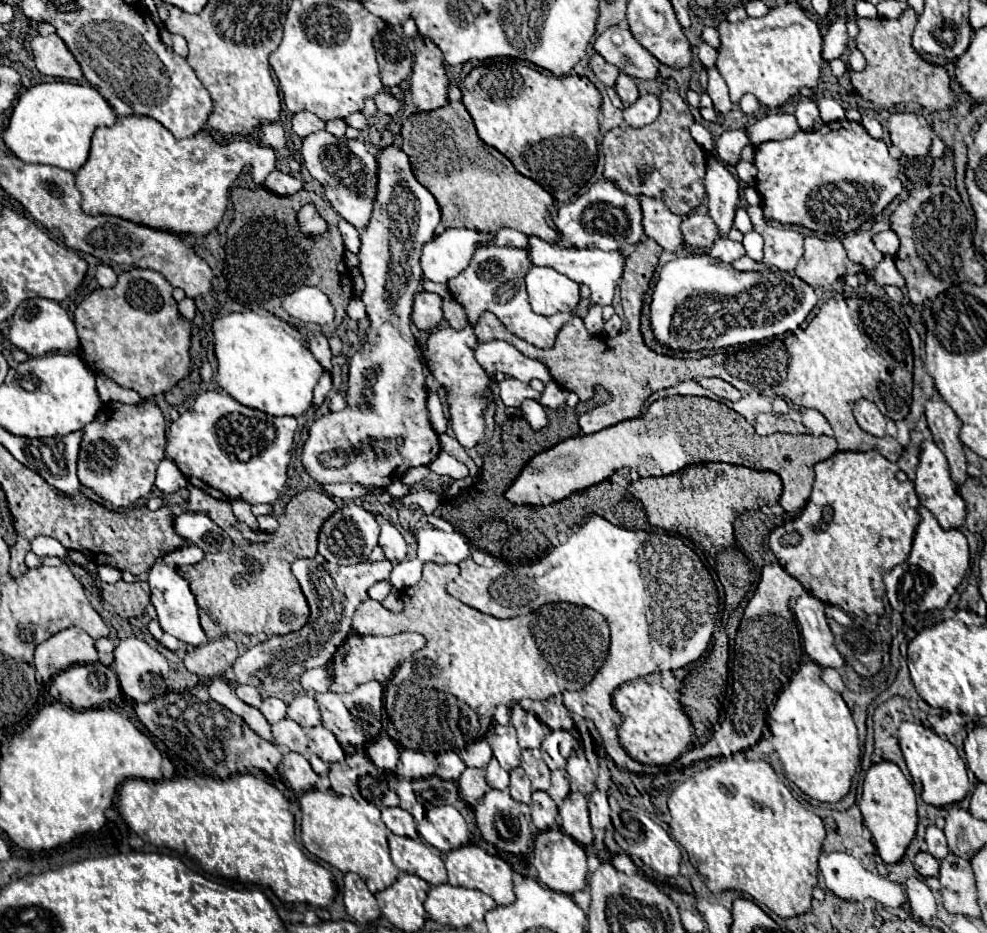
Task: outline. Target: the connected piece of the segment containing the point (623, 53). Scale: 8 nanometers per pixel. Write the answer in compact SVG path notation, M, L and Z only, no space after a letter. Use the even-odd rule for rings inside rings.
M609 26L603 34L597 36L593 48L621 72L631 78L655 80L659 76L657 60L633 38L627 28Z

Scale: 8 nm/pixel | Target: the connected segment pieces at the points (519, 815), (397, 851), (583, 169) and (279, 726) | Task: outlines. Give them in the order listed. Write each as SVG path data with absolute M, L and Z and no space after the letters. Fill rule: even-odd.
M489 790L479 804L475 806L475 822L483 834L483 838L503 852L511 852L515 856L523 856L529 852L529 824L531 824L531 808L523 802L513 800L507 792Z
M389 834L389 848L393 864L409 874L423 878L427 884L437 886L447 882L447 870L443 864L442 853L433 846L423 844L407 836Z
M495 58L495 60L487 60L487 62L483 62L481 66L473 68L473 70L469 72L469 76L463 80L461 90L463 90L463 104L465 104L467 112L471 114L473 122L475 122L475 128L477 128L479 138L481 138L485 144L497 148L503 156L507 156L519 174L535 180L537 184L541 184L547 192L551 192L551 196L553 196L555 200L567 202L567 200L577 198L577 194L587 186L587 182L589 182L589 178L593 176L595 166L597 166L597 138L595 138L593 134L599 134L597 114L599 114L601 94L599 94L599 90L591 84L589 78L585 78L585 76L561 76L561 78L557 78L557 76L553 76L553 74L543 74L543 72L539 72L539 70L523 64L523 62L515 62L513 58Z
M283 718L283 720L275 722L271 728L273 728L273 736L279 746L285 746L285 748L299 752L299 754L307 752L307 742L309 742L307 734L291 718Z

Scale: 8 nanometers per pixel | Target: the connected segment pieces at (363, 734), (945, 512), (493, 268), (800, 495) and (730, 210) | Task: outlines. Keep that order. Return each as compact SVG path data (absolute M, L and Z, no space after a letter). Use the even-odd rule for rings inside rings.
M379 682L359 684L353 692L347 692L347 694L325 692L325 694L313 694L313 698L321 708L323 724L335 734L339 744L365 746L373 738L377 738L381 730L381 706L383 706L383 688L379 692Z
M923 440L919 450L919 466L917 466L917 478L915 478L915 490L919 496L919 502L927 506L935 518L939 520L941 528L957 528L965 520L965 500L957 494L957 486L949 476L949 462L943 456L943 452L935 446L933 440Z
M481 246L481 248L477 248L475 256L471 258L471 264L459 276L451 278L447 282L447 286L453 294L453 298L465 306L471 326L479 320L479 316L485 310L489 310L505 324L505 328L511 334L515 334L515 336L519 336L539 348L551 348L555 344L555 336L563 324L567 324L573 316L585 318L585 314L589 310L589 290L583 288L583 300L577 306L577 310L567 312L567 314L555 314L555 316L539 316L531 310L529 300L527 300L527 292L525 292L525 274L529 272L531 266L533 266L531 258L525 250Z
M667 396L655 400L639 418L623 420L589 436L573 436L549 450L543 450L527 462L527 466L505 490L503 496L519 506L549 506L571 496L573 492L603 482L621 466L637 470L639 476L667 476L679 472L689 464L729 462L779 474L779 478L783 480L779 506L785 512L795 512L807 502L811 494L811 486L815 480L813 464L819 460L827 460L835 452L837 442L833 436L783 432L759 436L741 414L737 414L723 402L699 396Z
M711 156L707 164L705 190L709 198L709 216L715 222L719 236L725 238L733 226L733 216L739 202L739 186L725 164L715 156Z

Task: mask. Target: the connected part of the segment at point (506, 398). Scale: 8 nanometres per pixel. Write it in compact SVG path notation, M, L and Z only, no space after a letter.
M505 378L503 380L503 402L505 402L505 406L517 406L519 408L525 398L539 400L541 394L535 392L529 384L519 382L515 378Z

